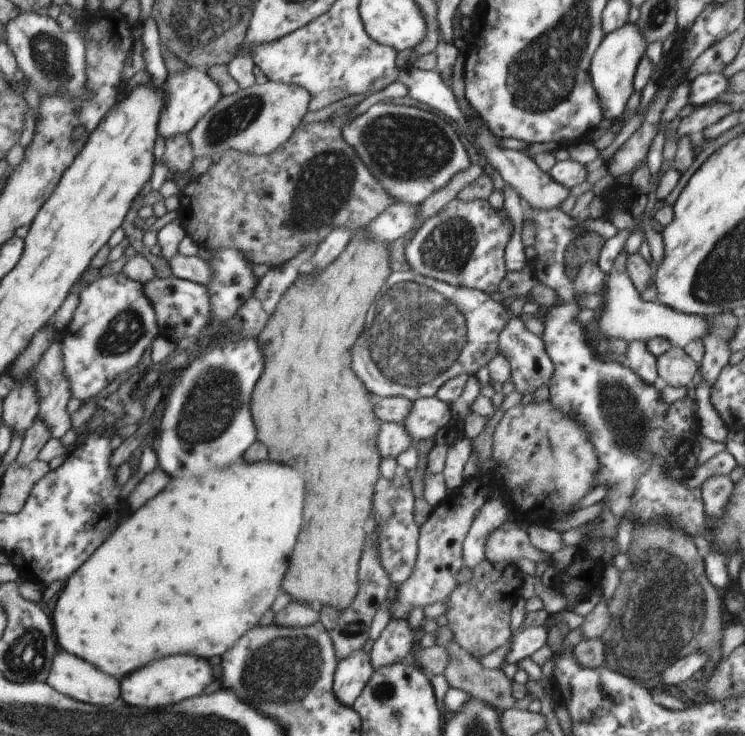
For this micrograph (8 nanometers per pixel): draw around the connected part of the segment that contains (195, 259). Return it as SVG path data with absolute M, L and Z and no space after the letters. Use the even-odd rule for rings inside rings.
M176 252L176 256L166 258L174 277L197 282L206 286L212 282L212 267L208 261L197 255L186 256Z

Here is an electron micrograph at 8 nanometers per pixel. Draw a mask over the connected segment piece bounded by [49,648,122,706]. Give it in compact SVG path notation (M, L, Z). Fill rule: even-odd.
M60 648L49 682L80 702L98 706L122 703L120 680Z

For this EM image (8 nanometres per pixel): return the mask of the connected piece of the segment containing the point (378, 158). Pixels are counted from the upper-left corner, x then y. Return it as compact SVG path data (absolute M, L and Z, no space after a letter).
M378 103L342 127L343 136L364 164L380 180L388 196L406 204L422 204L430 194L442 190L458 172L472 162L450 123L416 107Z

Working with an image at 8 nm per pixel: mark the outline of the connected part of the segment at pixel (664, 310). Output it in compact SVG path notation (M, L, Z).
M622 250L608 273L608 288L603 294L603 307L597 311L596 332L606 340L611 341L614 338L620 338L620 340L626 340L628 344L634 340L646 340L647 343L652 338L664 338L664 340L671 342L671 346L682 349L692 340L704 338L710 332L710 320L708 318L671 309L658 301L646 302L640 297L641 290L635 286L628 276L628 256L630 256L630 252Z

